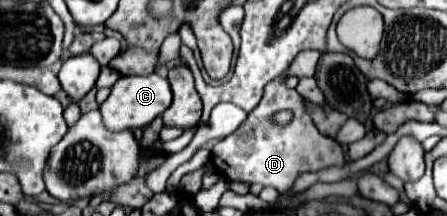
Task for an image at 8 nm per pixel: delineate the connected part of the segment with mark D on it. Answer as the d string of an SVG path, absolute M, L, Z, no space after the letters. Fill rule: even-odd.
M303 50L297 54L295 62L275 80L271 80L265 86L265 94L261 102L257 104L255 110L249 112L245 122L233 132L229 138L219 140L211 148L211 160L215 168L229 180L245 180L249 184L263 184L263 186L273 186L279 192L285 192L293 186L295 178L303 172L317 172L321 168L331 168L331 166L343 166L345 156L337 140L323 136L313 120L311 114L307 112L305 98L297 94L297 90L287 88L285 80L289 76L313 76L315 66L319 60L317 50ZM279 110L291 110L293 118L287 124L277 124L273 116Z

